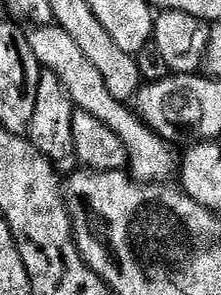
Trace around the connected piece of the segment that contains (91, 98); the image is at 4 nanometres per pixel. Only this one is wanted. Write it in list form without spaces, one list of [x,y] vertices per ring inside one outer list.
[[[53,24],[29,29],[28,39],[30,48],[34,48],[34,56],[38,56],[41,67],[54,72],[54,76],[62,80],[72,105],[82,112],[90,112],[90,116],[102,120],[108,128],[114,128],[114,132],[122,136],[122,142],[128,149],[127,169],[133,178],[141,182],[163,182],[173,177],[178,166],[177,155],[176,158],[172,155],[173,147],[158,137],[140,119],[140,115],[129,103],[119,102],[114,100],[114,96],[110,96],[110,88],[106,88],[106,80],[102,80],[102,72],[98,72],[98,68],[94,68],[94,64],[86,60],[86,55],[82,52],[82,48],[78,48],[78,43],[70,37],[70,32]]]

